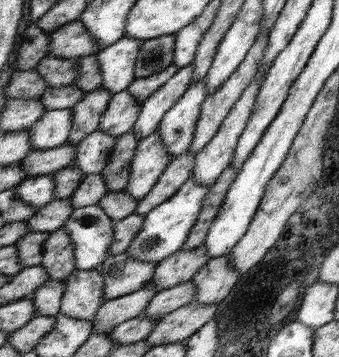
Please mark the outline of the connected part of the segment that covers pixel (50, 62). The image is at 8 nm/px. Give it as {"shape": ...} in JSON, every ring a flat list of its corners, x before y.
{"shape":[[48,54,37,64,35,71,47,81,48,87,73,86,79,60,78,57,60,58]]}

